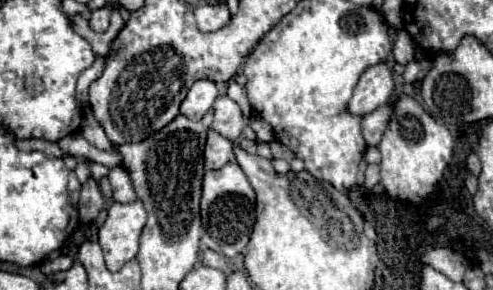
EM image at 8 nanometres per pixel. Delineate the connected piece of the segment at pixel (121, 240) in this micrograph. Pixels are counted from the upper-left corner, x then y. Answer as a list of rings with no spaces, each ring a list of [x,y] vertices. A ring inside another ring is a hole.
[[[142,201],[134,203],[112,203],[108,217],[100,227],[100,247],[104,251],[106,267],[120,271],[124,263],[136,257],[142,227],[146,225],[146,211]]]

